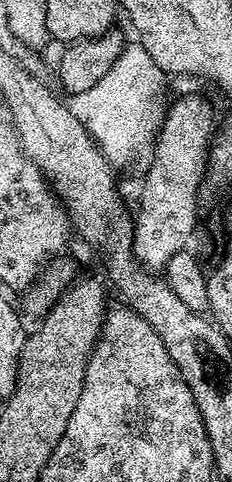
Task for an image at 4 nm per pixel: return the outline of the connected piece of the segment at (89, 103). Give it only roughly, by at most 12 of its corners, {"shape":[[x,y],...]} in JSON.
{"shape":[[132,42],[71,97],[108,163],[153,155],[166,74]]}

